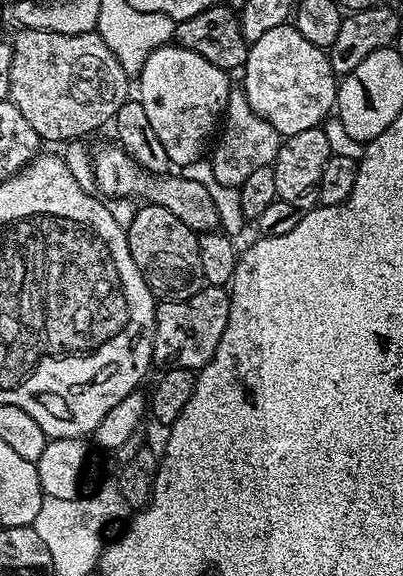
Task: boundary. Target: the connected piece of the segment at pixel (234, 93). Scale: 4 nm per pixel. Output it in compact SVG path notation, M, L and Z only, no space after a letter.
M239 87L232 88L229 93L227 106L223 113L223 125L218 134L217 145L210 156L209 162L213 168L215 179L225 186L240 187L248 175L257 171L259 167L273 163L282 138L280 133L261 116L255 115L253 108L246 99L244 90Z

